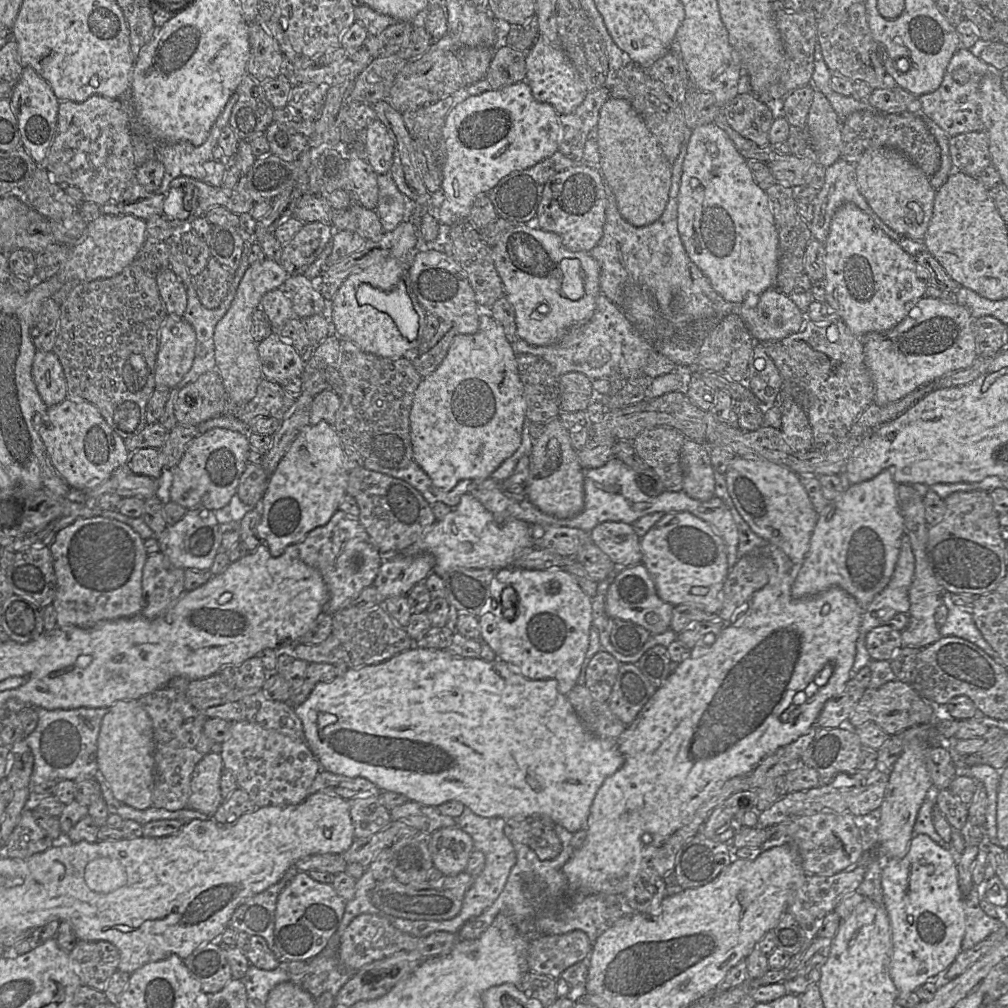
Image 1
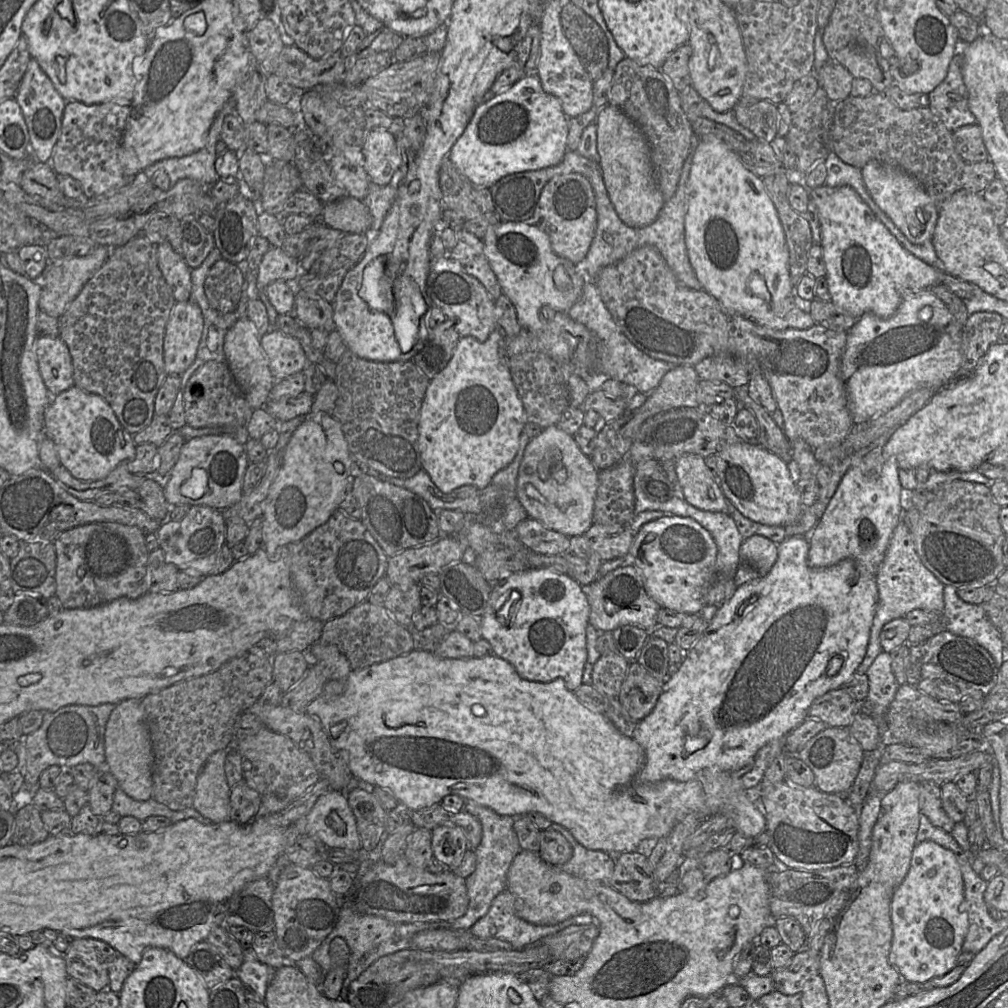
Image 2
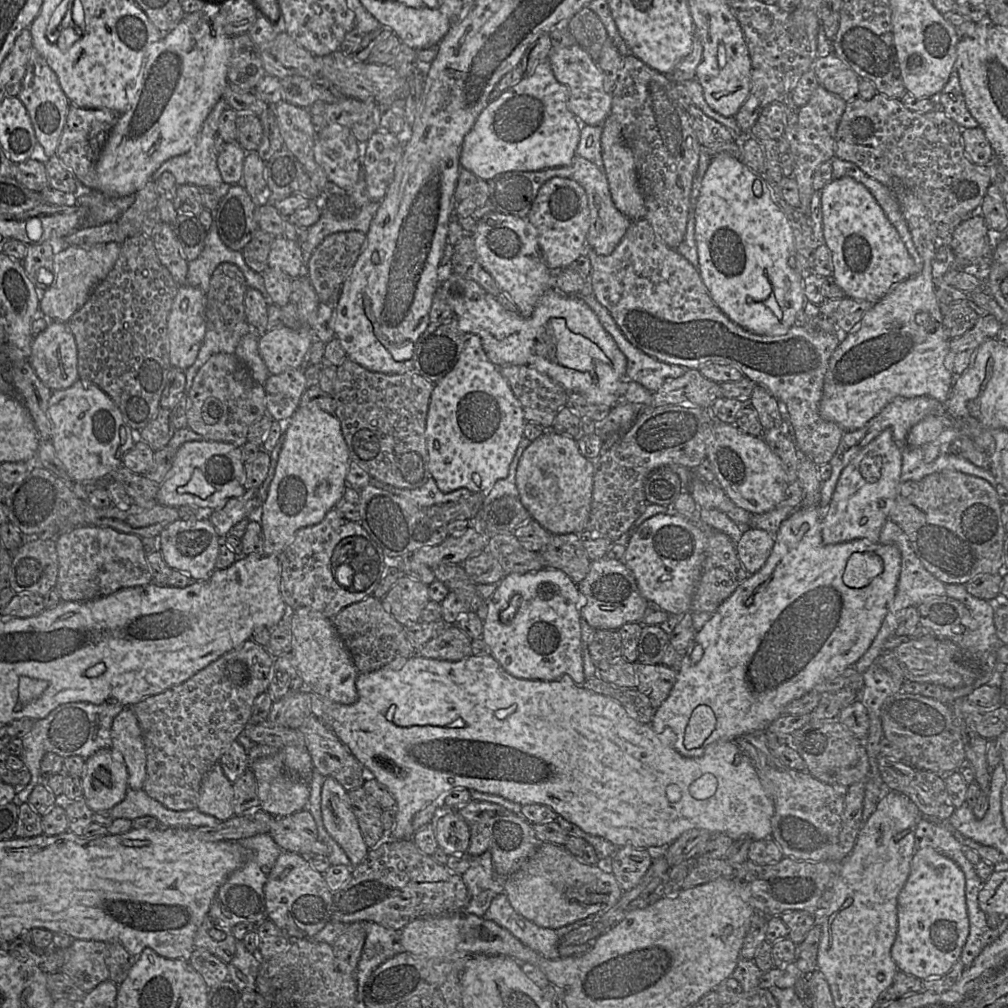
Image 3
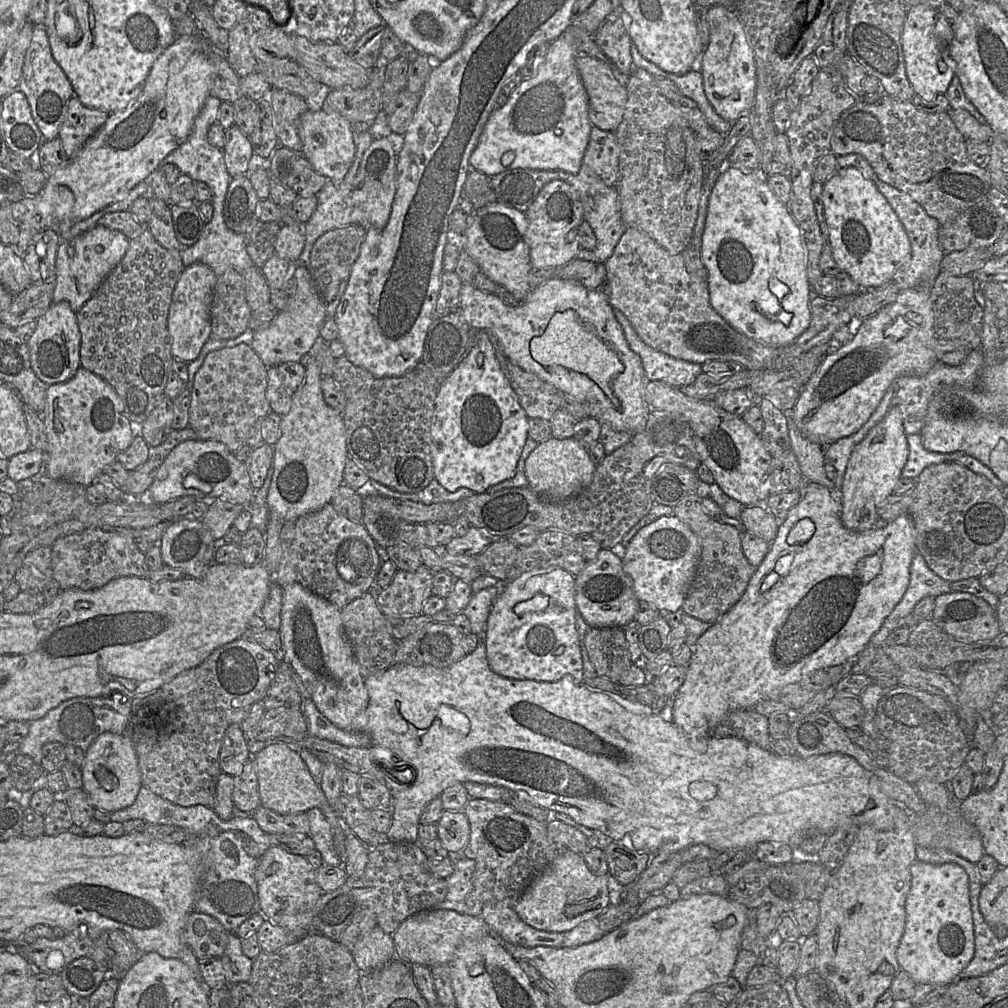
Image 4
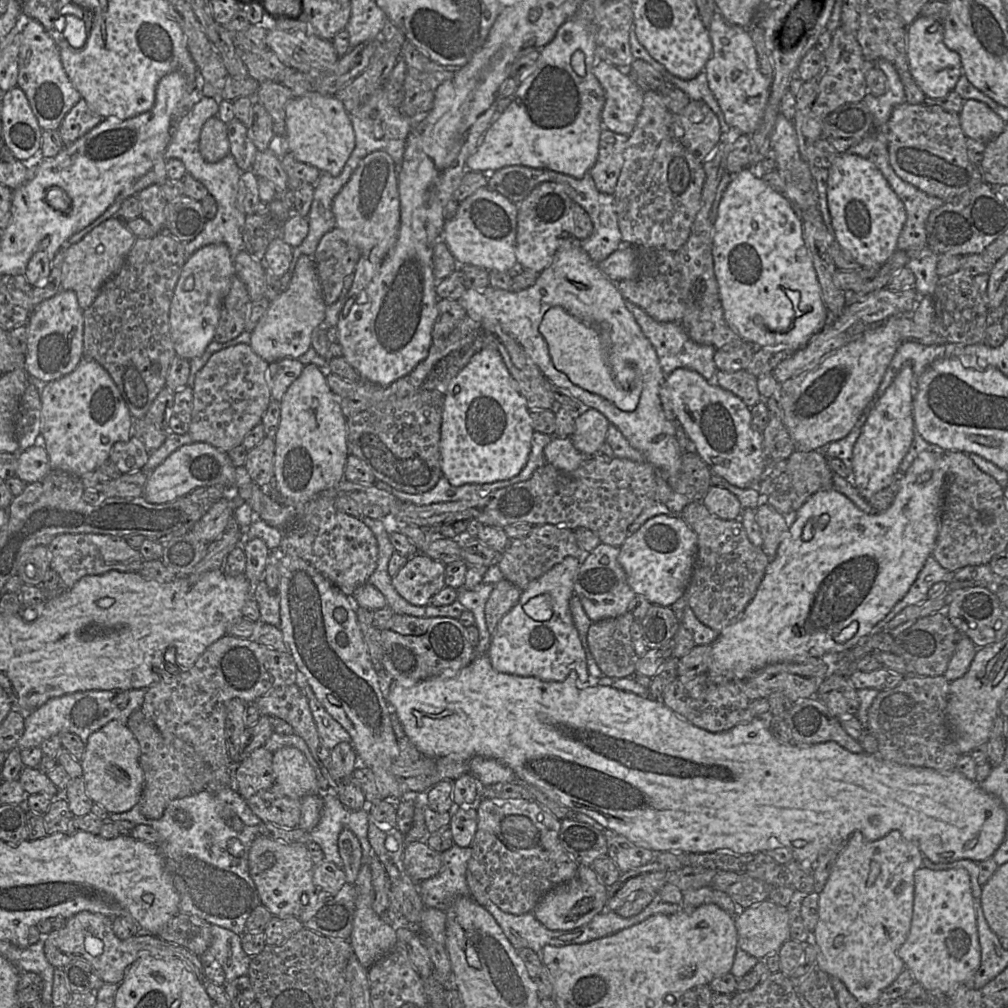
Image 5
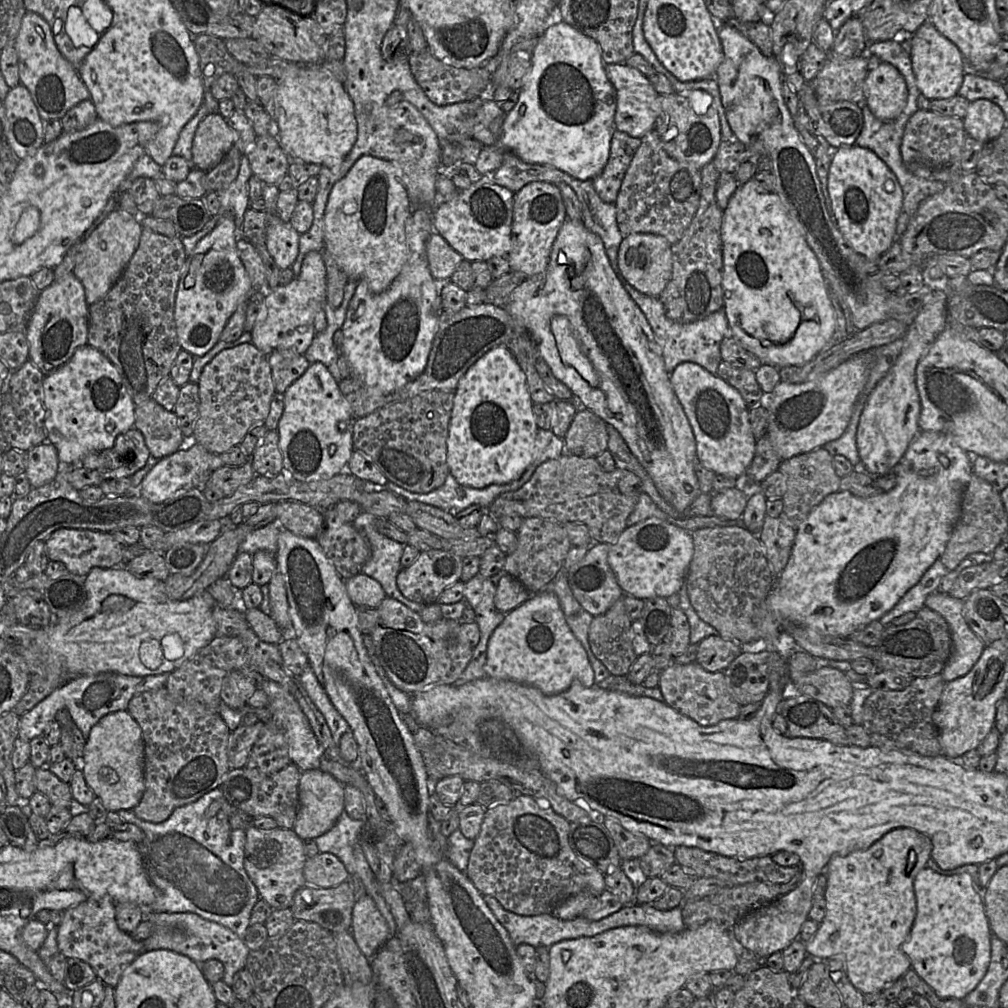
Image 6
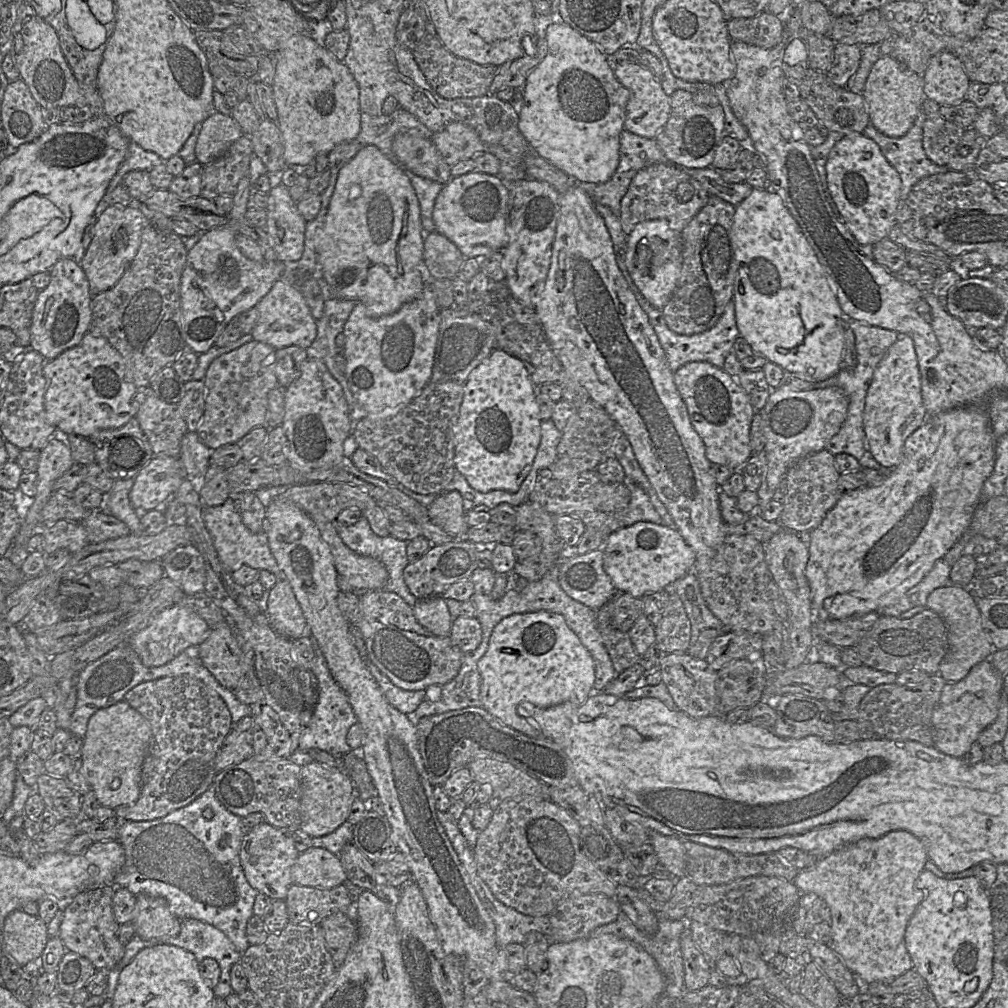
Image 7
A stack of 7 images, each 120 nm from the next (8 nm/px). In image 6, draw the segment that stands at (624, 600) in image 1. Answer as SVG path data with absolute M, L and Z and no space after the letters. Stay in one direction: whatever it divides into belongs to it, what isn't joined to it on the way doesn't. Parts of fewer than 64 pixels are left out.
M592 543L583 559L567 570L574 597L593 616L605 613L624 594L608 563L610 545Z

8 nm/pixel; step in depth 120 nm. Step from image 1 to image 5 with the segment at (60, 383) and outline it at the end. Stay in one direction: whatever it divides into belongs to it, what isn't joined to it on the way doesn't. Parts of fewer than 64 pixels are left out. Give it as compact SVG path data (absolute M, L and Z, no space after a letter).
M60 290L55 296L42 301L27 321L27 349L24 369L28 376L42 384L71 373L83 358L83 311L76 293Z

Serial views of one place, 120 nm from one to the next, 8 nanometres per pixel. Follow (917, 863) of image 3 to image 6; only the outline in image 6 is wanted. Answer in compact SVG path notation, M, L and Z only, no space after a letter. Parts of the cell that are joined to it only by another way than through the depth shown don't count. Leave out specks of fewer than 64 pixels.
M921 869L914 882L916 915L902 951L913 969L941 999L964 999L986 974L991 958L989 921L983 892L976 890L969 874L940 875Z

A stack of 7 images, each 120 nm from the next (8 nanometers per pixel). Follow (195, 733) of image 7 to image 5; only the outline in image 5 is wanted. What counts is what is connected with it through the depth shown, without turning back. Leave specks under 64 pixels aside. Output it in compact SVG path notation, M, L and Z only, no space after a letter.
M141 709L135 710L126 724L140 745L140 764L144 774L141 812L149 819L160 819L170 801L197 794L207 788L212 771L188 743L177 737L164 737Z

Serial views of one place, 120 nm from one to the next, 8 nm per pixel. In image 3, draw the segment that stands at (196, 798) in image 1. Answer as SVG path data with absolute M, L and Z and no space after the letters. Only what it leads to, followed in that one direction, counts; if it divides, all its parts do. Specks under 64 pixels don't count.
M220 763L204 776L197 809L222 822L235 816L233 783L226 777Z

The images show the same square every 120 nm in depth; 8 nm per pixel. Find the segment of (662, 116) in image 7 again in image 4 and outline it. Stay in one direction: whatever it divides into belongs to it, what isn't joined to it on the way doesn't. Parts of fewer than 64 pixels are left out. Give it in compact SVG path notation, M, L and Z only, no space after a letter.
M579 55L575 66L588 95L591 124L615 132L627 103L626 86L616 79L606 63L594 57Z

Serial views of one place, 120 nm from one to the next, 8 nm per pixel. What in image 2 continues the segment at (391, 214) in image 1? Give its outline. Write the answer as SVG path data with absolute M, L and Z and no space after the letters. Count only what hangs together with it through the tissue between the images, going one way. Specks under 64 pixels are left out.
M395 180L385 186L377 185L370 181L368 193L362 202L367 206L372 215L372 224L367 233L370 237L375 238L379 229L389 212L397 194L398 186L401 181Z

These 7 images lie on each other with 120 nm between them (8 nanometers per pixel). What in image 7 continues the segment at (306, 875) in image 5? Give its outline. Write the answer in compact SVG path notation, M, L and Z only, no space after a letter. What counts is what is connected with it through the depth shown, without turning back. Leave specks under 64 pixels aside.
M264 821L244 835L240 861L252 888L273 900L285 900L289 887L293 884L291 868L299 854L295 847L294 833L278 829Z

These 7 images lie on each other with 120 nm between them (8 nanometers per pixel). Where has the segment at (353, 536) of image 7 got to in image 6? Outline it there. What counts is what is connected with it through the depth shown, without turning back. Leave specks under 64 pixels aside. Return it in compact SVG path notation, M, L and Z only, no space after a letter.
M361 511L352 525L368 541L371 555L361 568L361 573L377 580L386 596L394 598L411 610L420 613L427 604L419 604L407 599L397 586L397 575L401 571L401 557L405 544L381 534L376 528L375 515Z

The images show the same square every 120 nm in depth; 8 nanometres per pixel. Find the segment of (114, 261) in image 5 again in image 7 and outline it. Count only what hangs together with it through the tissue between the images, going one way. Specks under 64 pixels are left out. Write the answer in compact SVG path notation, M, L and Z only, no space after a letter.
M110 205L93 227L91 243L79 260L89 281L91 296L96 296L113 287L131 264L140 246L141 236L148 220L142 212L130 205Z

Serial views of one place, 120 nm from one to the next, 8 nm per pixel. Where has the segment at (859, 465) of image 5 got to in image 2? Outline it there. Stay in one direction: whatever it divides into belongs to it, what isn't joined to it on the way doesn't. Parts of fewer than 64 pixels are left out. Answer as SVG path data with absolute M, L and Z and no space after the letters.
M873 449L847 471L814 530L804 535L809 542L808 563L811 567L829 567L844 559L851 559L856 567L864 567L877 574L894 529L901 521L905 499L899 482L897 460L893 456L885 458L881 449Z

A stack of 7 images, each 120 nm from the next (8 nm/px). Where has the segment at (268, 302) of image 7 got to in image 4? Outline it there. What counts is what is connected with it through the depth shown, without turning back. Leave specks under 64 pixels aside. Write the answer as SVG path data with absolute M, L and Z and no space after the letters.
M298 265L294 277L297 288L295 293L290 295L286 308L279 311L271 323L254 332L251 347L267 368L286 362L299 362L310 352L328 317L326 312L328 303L325 303L319 295L310 268Z

